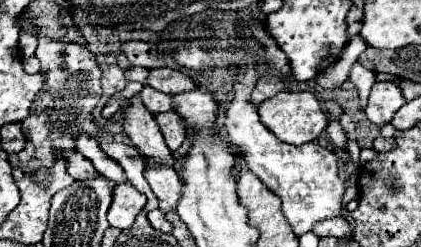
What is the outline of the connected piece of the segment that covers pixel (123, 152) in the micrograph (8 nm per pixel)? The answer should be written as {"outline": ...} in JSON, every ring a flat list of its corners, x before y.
{"outline":[[100,143,100,149,110,157,114,159,118,165,122,165,122,169,126,171,130,183,148,197,148,203,144,205,144,211,152,211,158,207,158,201,156,201,156,195,152,193,150,185,146,183,144,179,144,163,146,159,138,153,136,147,132,145,126,145,126,143]]}

